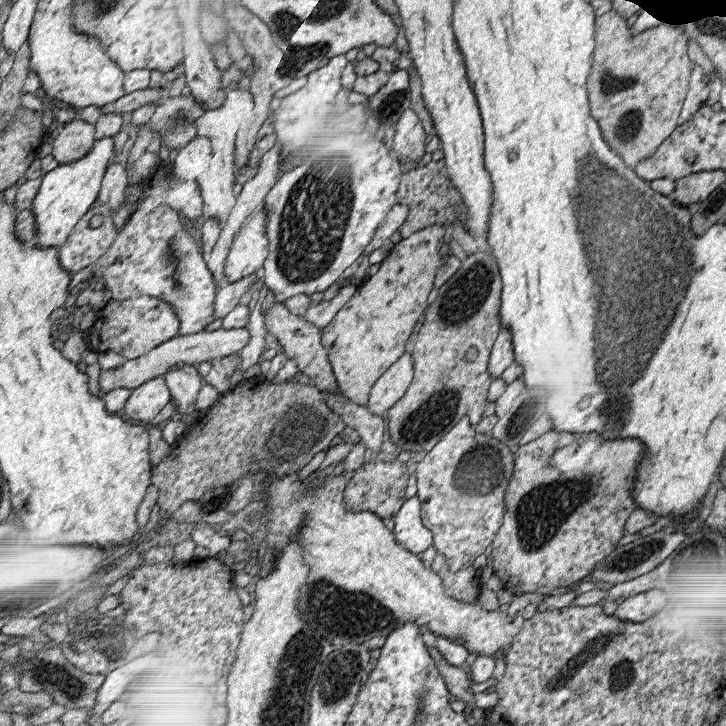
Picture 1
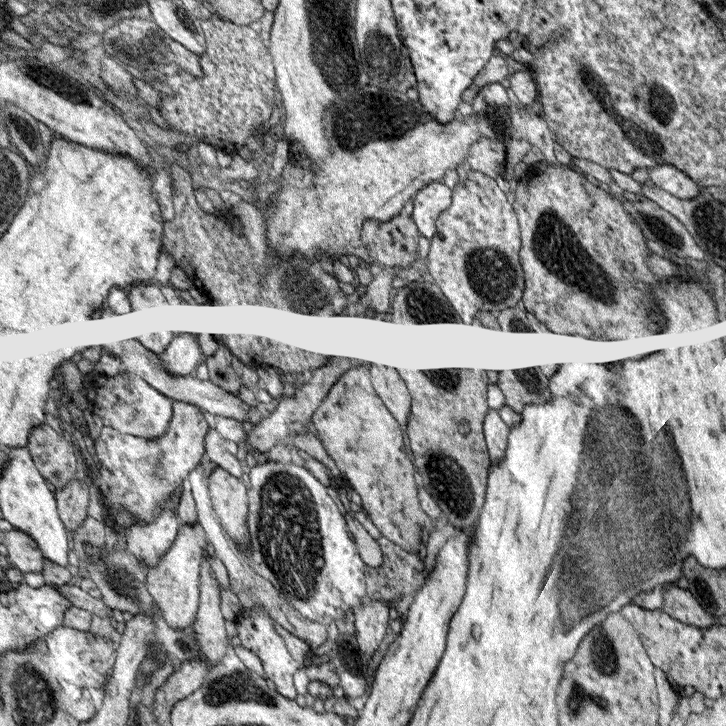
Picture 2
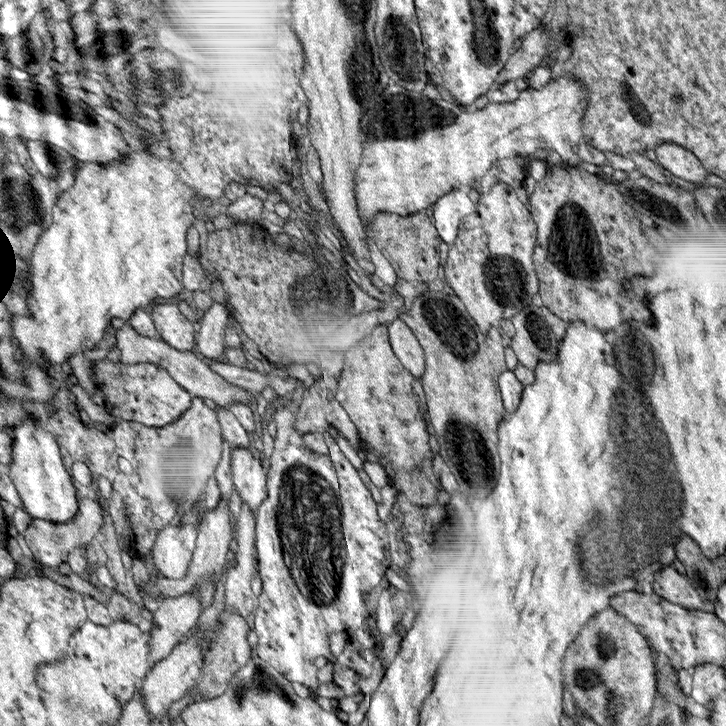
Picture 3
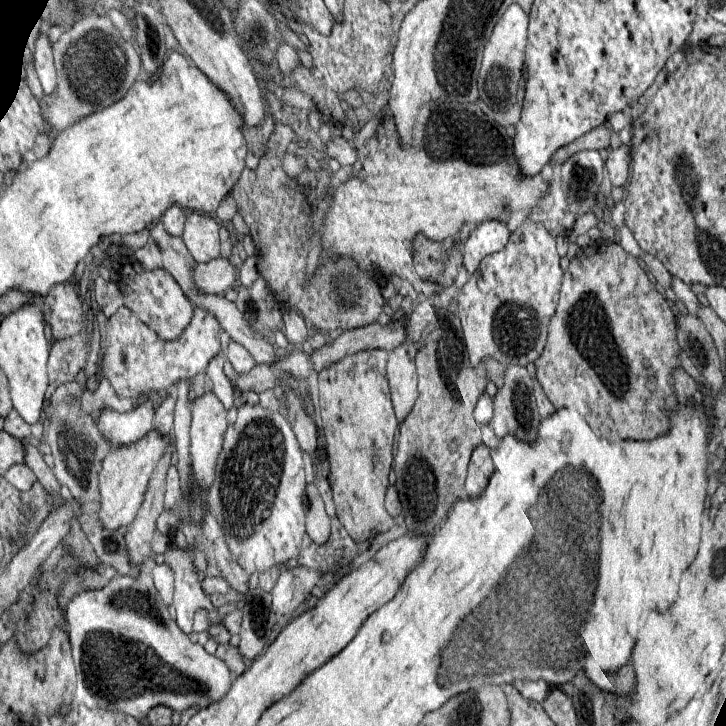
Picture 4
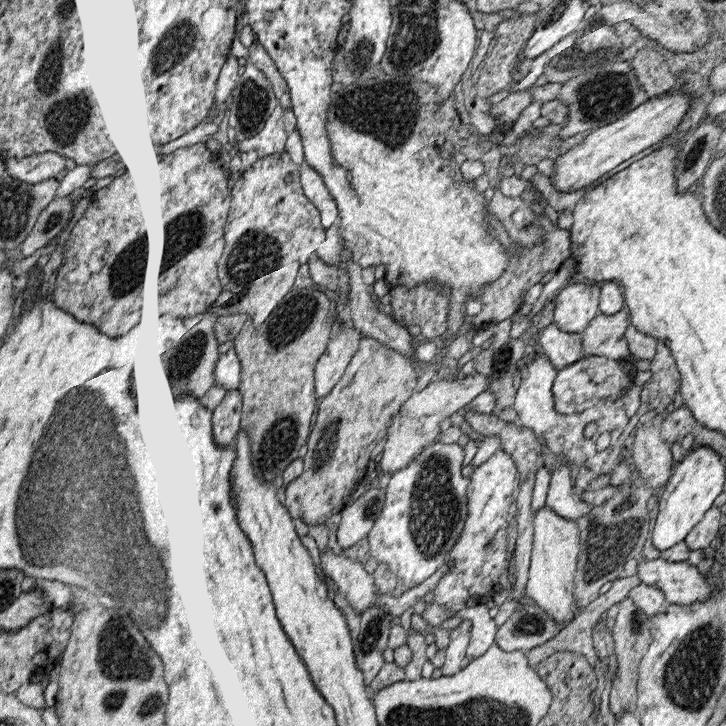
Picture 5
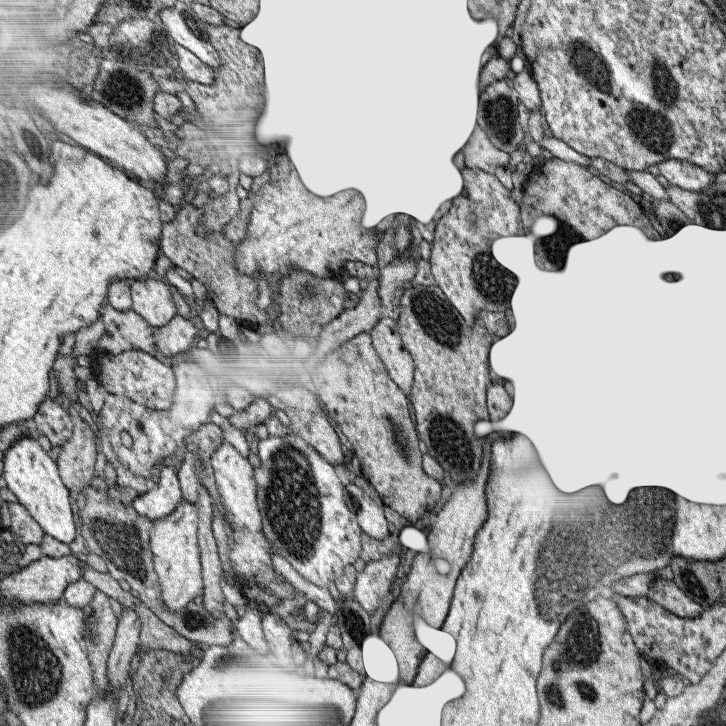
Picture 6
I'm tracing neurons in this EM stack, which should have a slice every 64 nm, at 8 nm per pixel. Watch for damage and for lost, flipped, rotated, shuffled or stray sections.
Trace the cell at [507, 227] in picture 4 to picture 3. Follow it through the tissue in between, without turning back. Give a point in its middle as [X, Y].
[452, 208]

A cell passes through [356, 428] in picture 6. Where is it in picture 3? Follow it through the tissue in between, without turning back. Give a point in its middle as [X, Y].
[375, 390]

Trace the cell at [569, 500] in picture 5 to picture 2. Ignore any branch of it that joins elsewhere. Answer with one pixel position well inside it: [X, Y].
[151, 543]

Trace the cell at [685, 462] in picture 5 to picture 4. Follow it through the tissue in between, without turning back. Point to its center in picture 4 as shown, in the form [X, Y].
[21, 347]

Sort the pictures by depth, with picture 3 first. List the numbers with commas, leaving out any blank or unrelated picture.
3, 1, 2, 4, 6, 5

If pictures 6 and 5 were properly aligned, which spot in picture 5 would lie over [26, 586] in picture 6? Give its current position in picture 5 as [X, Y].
[697, 593]

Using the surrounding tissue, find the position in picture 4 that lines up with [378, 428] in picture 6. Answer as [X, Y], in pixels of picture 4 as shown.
[357, 439]

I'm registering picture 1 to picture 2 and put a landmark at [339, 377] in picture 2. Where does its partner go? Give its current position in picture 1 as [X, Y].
[335, 388]

